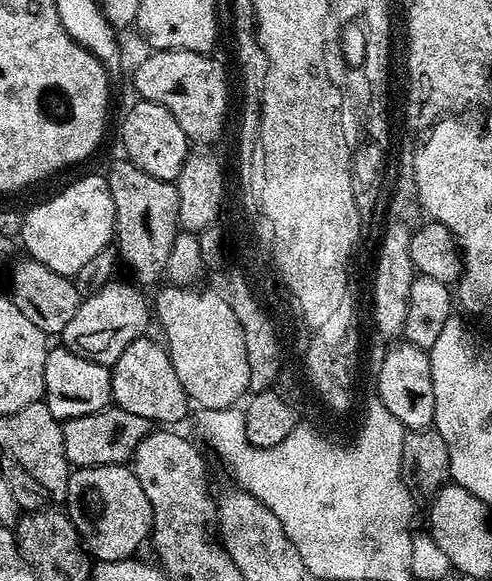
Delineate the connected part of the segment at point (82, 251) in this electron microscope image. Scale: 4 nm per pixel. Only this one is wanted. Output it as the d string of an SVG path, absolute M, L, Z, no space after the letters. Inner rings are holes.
M103 173L88 174L85 178L80 178L77 182L72 182L61 194L56 194L53 198L48 198L45 202L40 202L32 211L24 214L24 227L22 227L19 237L24 240L27 257L38 260L46 264L59 274L75 276L78 268L83 268L89 260L94 260L98 252L109 249L116 232L116 217L114 216L114 200L110 196L108 179Z

